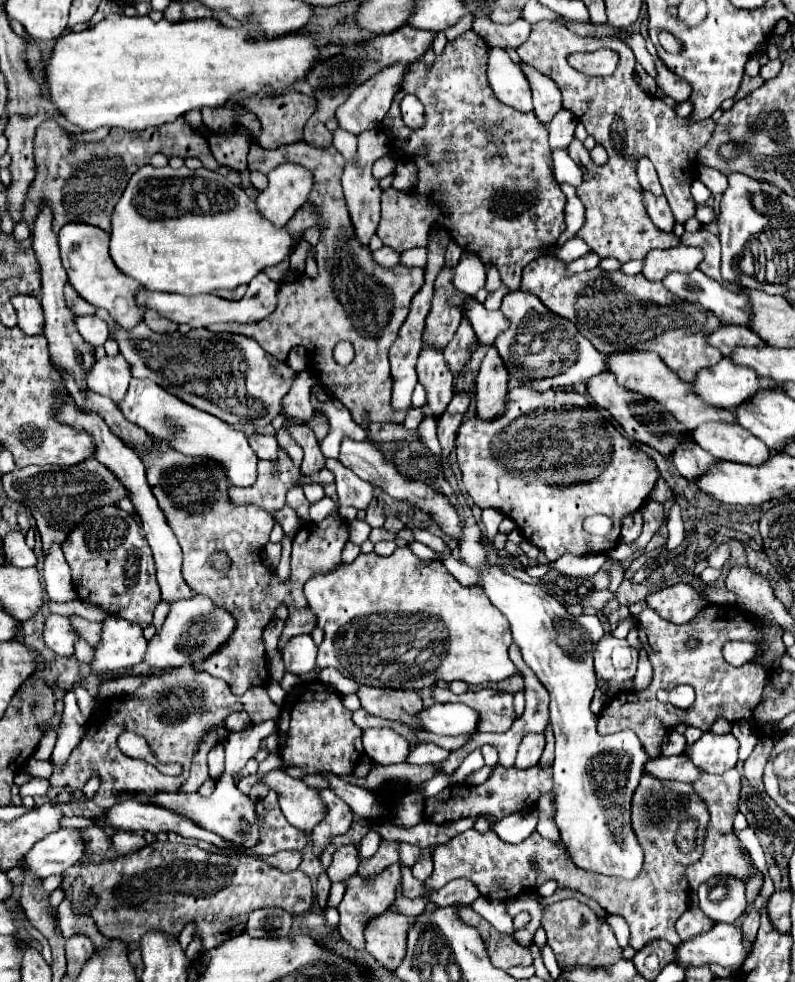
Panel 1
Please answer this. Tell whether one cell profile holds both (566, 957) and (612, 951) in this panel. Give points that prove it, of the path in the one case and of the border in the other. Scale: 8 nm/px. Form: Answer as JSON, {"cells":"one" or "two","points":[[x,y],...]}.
{"cells":"one","points":[[593,950]]}

